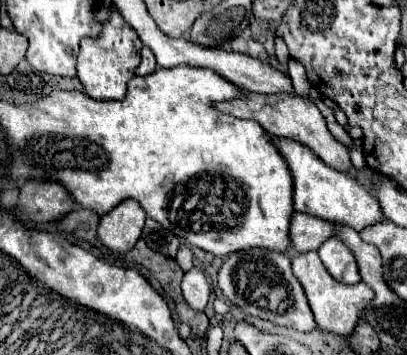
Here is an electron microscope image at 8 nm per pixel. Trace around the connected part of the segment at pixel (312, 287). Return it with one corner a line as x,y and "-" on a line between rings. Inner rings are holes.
306,252
306,254
294,254
292,256
292,270
296,272
296,278
300,284
304,284
304,292
308,296
308,304
316,316
316,322
322,330
334,332
340,336
352,336
356,330
358,320
362,318
366,306
374,298
374,292
364,282
358,282
354,286
346,286
336,282
324,268
322,260
318,258
318,252

